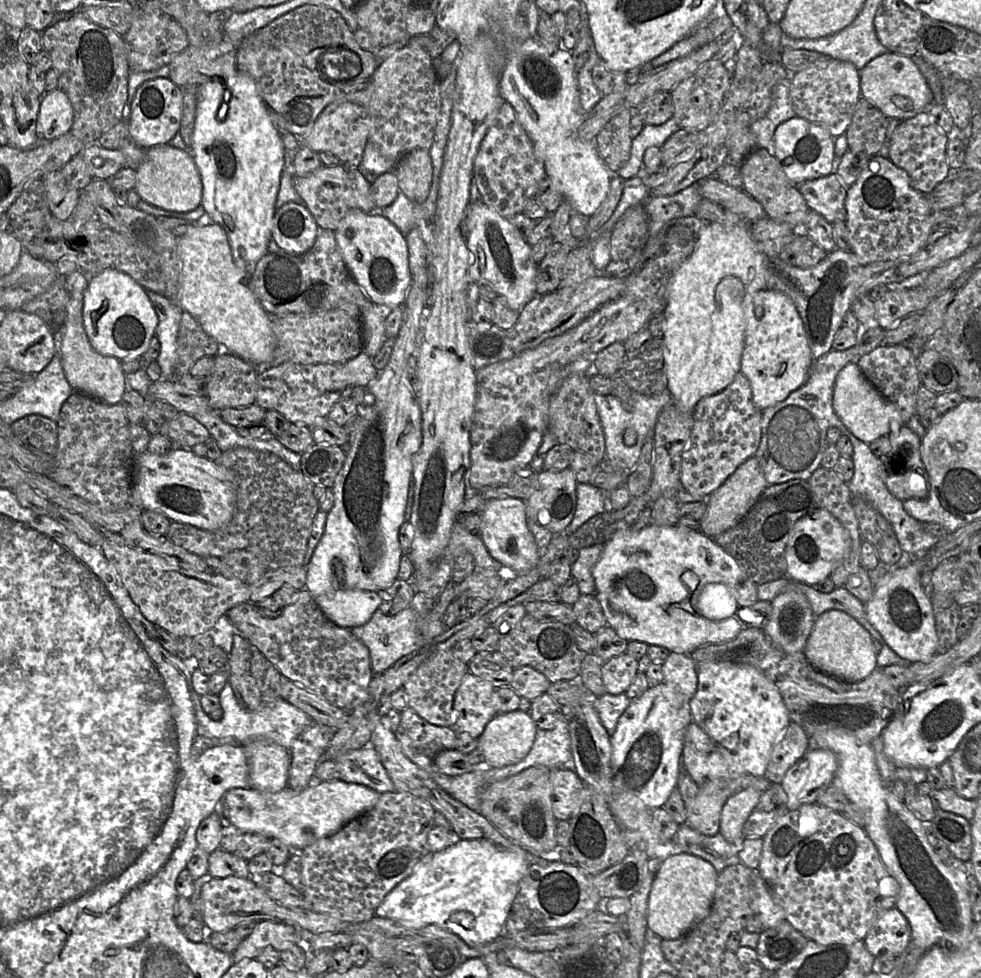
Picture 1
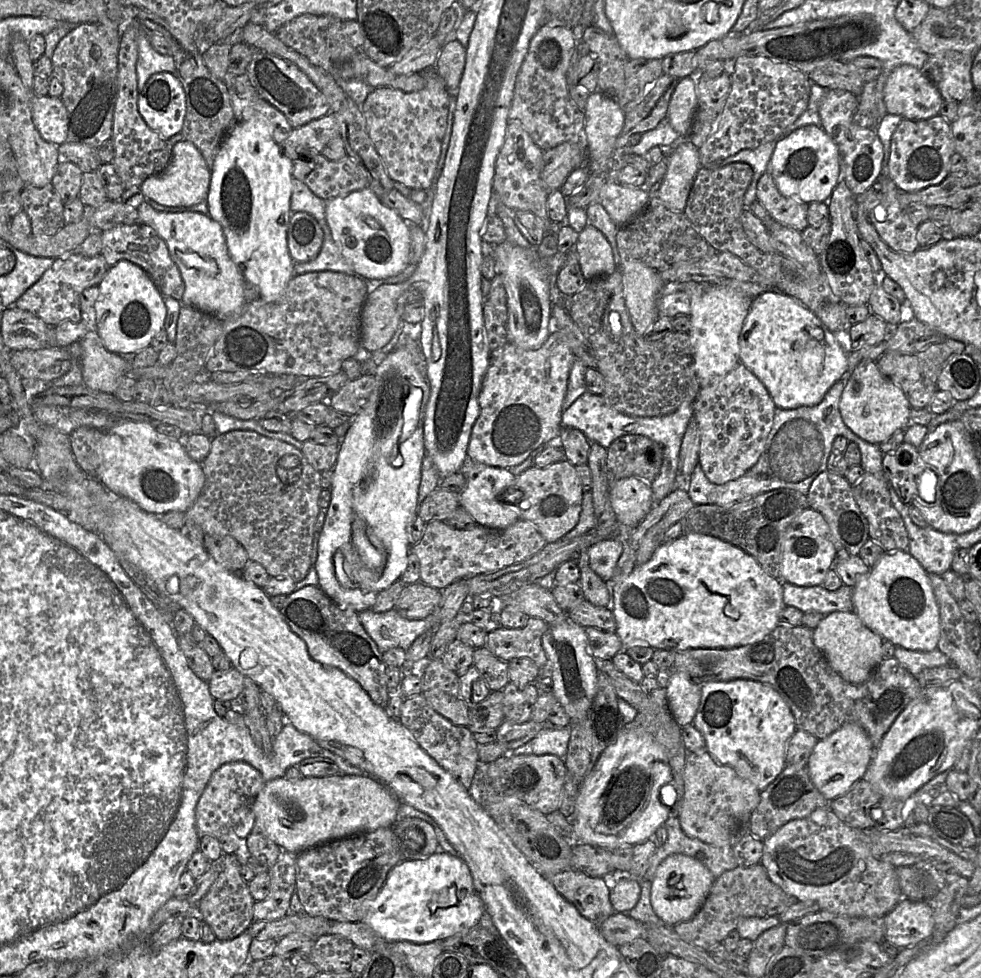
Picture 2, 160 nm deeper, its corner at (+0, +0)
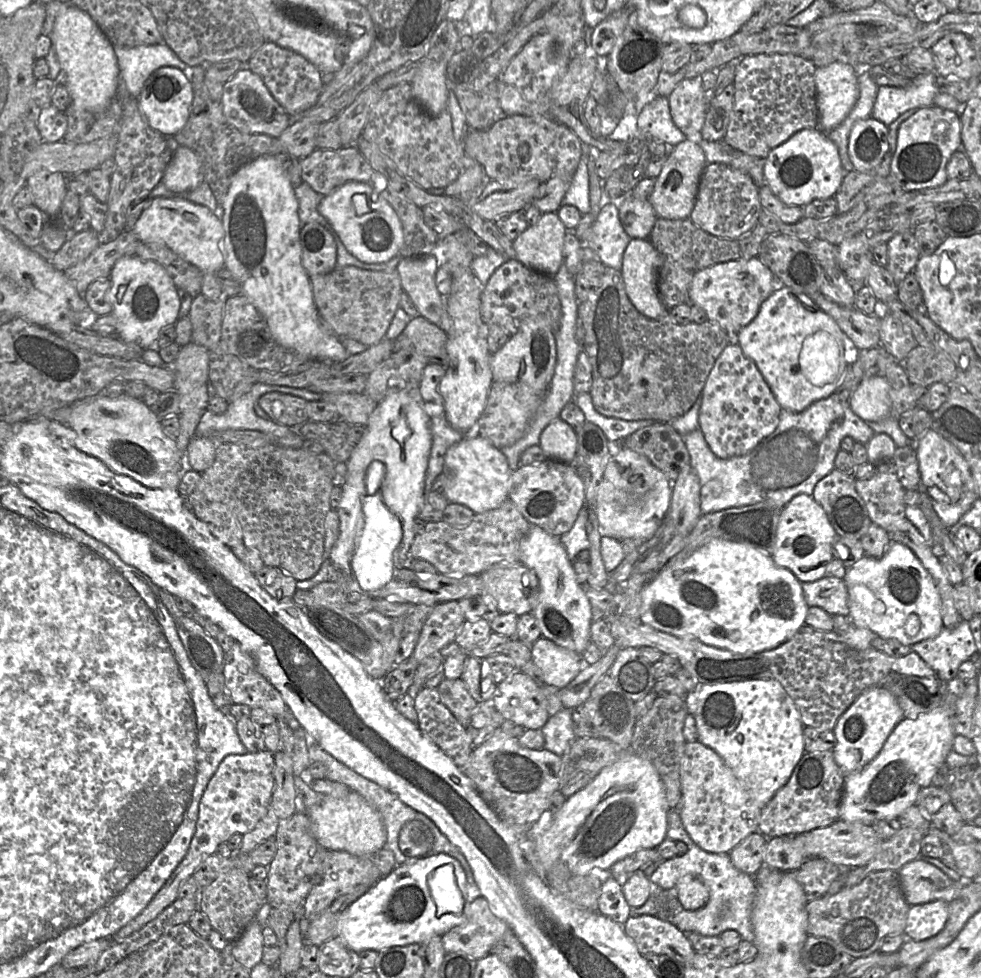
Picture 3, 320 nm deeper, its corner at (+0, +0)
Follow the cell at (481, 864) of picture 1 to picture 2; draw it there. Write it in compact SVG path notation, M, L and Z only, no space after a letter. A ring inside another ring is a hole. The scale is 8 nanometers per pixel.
M439 850L423 860L403 860L393 867L362 921L385 940L422 944L476 927L485 911L466 863Z

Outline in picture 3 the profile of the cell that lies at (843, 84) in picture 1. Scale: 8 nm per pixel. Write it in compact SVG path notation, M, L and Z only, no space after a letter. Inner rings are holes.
M871 117L853 124L848 137L848 156L854 171L874 172L887 151L887 125Z

